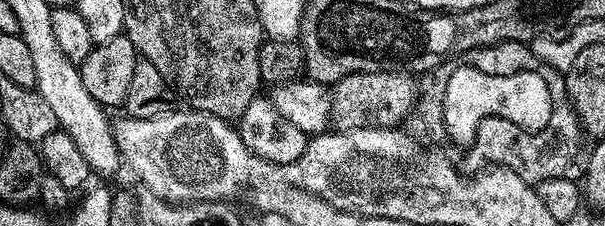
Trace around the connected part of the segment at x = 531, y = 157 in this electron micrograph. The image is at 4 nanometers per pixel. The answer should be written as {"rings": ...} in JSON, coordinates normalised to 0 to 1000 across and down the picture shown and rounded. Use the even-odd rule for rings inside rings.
{"rings":[[[916,389],[916,407],[909,403],[909,425],[916,442],[909,469],[912,522],[906,540],[899,540],[896,558],[886,558],[868,602],[869,677],[860,673],[840,708],[840,739],[855,779],[884,823],[912,788],[960,801],[970,726],[972,655],[962,642],[965,588],[962,553],[955,540],[955,513],[947,478],[922,478],[922,389]],[[929,619],[936,619],[936,655],[929,655]]]}

